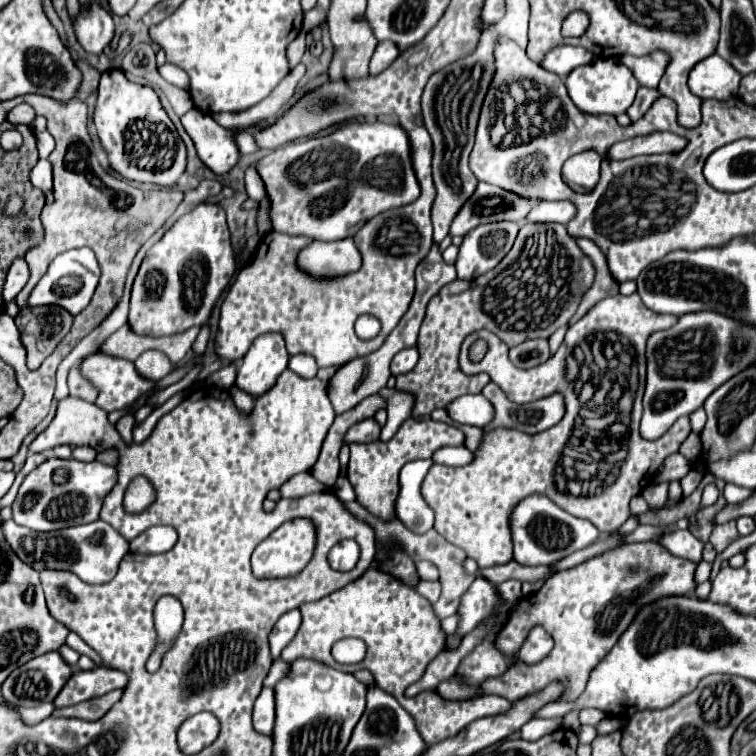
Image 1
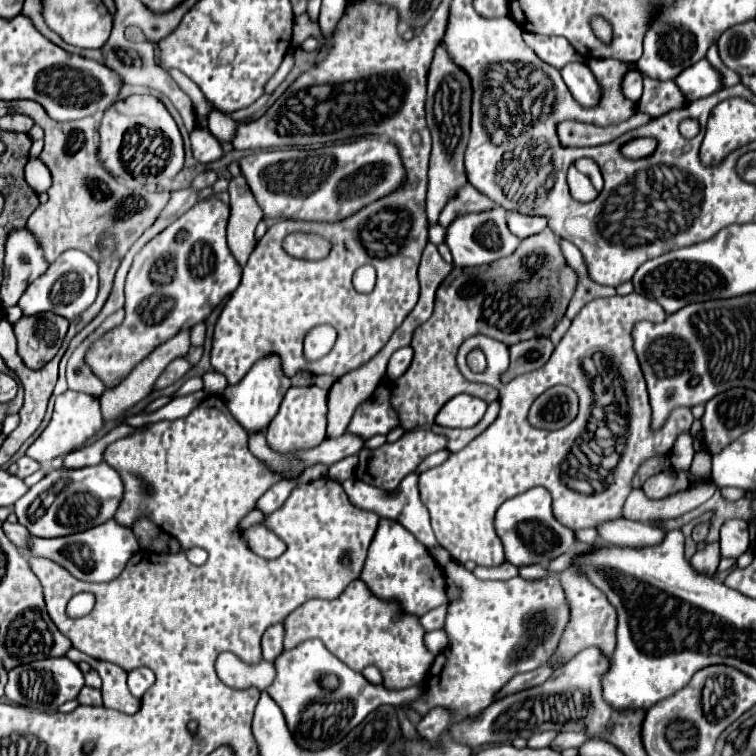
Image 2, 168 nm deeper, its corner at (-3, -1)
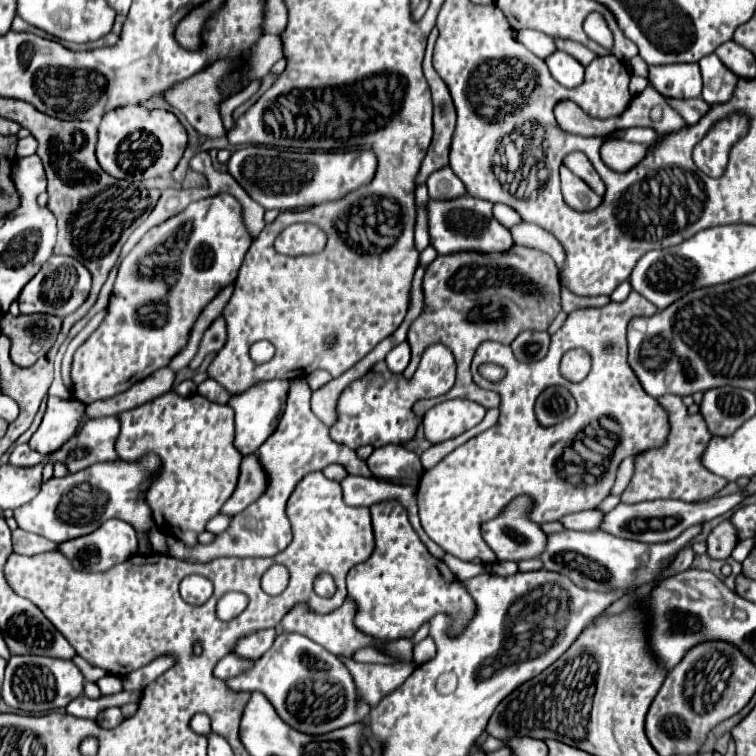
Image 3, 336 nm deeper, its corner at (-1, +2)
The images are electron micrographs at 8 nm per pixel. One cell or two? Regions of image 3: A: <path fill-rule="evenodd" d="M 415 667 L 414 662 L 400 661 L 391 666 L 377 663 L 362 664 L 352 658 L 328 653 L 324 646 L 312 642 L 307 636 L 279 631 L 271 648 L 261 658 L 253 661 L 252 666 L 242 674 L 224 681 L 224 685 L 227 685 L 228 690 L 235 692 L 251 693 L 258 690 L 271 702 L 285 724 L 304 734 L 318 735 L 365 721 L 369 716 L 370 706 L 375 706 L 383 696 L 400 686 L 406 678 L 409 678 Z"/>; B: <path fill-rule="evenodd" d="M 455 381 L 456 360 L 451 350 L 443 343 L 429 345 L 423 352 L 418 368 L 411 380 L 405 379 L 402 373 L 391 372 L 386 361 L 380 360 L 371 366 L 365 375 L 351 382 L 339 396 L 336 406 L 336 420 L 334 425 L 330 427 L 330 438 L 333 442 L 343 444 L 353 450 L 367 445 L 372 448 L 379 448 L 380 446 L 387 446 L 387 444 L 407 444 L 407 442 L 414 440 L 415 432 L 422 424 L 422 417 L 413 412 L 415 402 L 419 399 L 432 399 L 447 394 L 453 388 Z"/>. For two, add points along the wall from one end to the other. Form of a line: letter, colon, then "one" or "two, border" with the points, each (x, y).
A: two, border (340, 656), (339, 659), (353, 680), (358, 697), (370, 705)
B: one

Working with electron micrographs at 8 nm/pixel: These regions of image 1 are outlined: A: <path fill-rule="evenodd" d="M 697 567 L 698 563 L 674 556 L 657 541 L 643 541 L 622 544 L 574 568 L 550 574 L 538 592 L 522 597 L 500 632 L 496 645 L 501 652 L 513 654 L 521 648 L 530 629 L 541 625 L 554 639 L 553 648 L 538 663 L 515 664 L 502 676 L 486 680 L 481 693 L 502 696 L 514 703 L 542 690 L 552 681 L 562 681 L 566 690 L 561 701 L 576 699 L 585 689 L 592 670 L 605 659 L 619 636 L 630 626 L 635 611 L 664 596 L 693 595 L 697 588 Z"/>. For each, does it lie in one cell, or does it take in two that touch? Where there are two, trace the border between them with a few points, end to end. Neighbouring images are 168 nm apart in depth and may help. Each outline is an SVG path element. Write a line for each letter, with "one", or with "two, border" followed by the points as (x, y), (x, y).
A: one

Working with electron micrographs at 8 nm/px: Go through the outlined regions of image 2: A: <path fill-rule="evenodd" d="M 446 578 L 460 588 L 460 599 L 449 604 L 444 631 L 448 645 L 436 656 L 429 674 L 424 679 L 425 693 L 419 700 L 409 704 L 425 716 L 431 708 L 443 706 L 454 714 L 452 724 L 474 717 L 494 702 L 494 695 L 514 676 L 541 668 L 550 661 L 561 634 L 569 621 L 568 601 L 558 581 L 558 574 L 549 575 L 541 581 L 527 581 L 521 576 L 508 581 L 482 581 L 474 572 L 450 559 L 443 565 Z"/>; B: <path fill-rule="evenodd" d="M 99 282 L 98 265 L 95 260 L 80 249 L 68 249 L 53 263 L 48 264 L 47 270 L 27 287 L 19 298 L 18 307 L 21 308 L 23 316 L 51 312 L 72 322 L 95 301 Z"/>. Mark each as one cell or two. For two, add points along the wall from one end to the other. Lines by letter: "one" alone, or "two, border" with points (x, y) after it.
A: one
B: one

